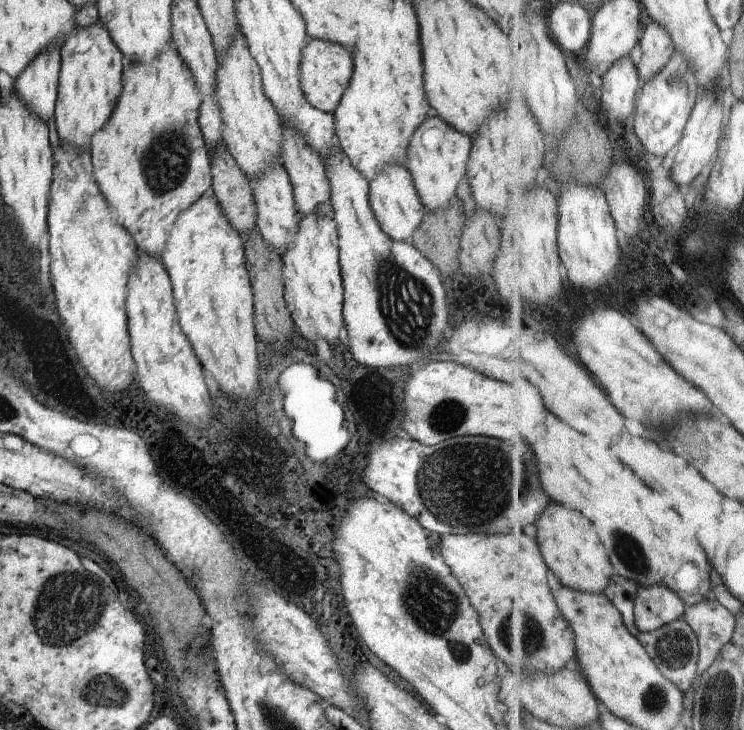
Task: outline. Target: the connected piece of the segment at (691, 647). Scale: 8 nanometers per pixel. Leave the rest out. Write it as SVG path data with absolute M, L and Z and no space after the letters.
M685 619L664 625L653 631L642 630L640 640L649 648L658 668L668 680L674 681L683 691L696 686L700 671L700 641L696 629Z

